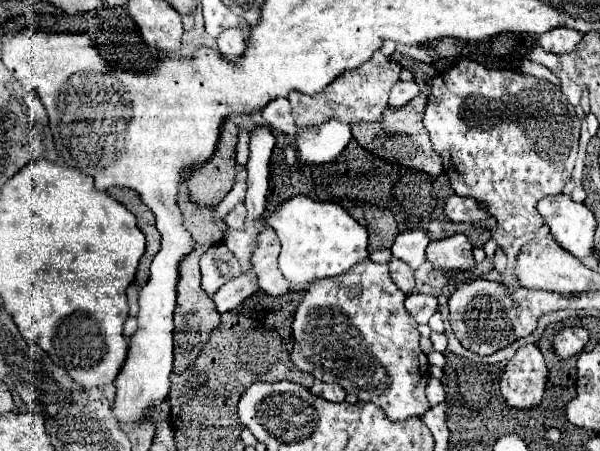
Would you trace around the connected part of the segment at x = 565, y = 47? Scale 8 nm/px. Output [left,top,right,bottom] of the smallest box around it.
[539,28,583,54]

